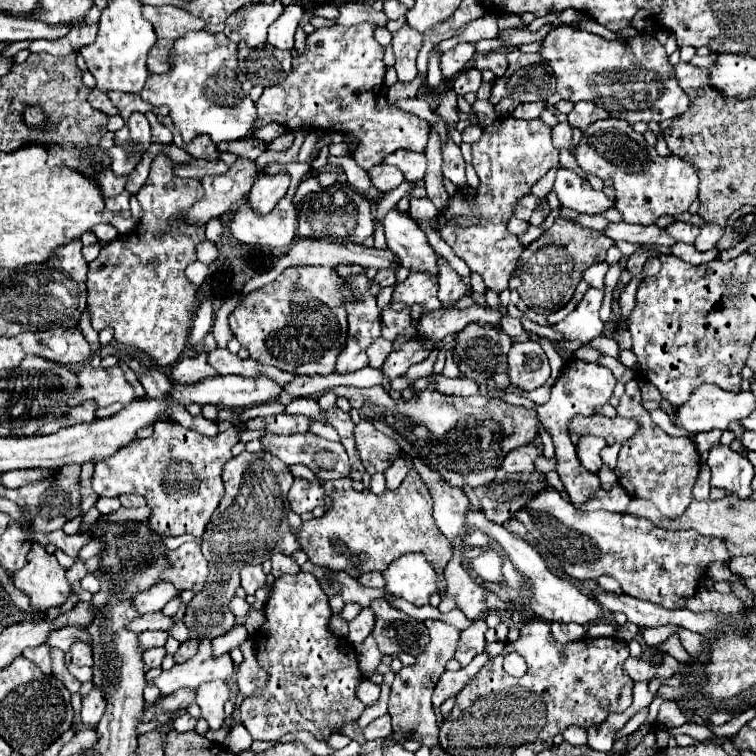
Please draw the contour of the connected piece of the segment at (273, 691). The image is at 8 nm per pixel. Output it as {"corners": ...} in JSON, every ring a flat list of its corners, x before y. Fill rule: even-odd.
{"corners":[[299,572,297,576,277,578,265,612,267,622,257,630,253,642,257,650,257,662,267,672,267,684,263,690,257,690,241,702,241,722,253,740,277,740,283,734,295,730,307,730,317,740,327,740,329,734,341,732,345,724,355,722,365,710,365,704,355,696,355,688,363,680,357,666,355,648,347,638,335,636,329,630,329,600,325,592,321,592,315,576]]}

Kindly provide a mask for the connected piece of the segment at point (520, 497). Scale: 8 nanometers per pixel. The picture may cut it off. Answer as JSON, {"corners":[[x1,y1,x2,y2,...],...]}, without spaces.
{"corners":[[499,468,495,480,475,488,475,494,483,504,485,516,503,524,511,520,521,508,525,508,531,498,545,492,547,488,551,488,551,484,541,472,511,474]]}

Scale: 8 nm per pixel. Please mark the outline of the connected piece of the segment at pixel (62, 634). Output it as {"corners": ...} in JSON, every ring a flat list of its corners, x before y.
{"corners":[[77,626,61,628,61,630,53,632,53,636,49,636,49,640,47,640,49,646,55,646,55,648,59,648,59,650,63,650,63,652,67,652,75,642,85,642,85,644,89,644,89,646,93,644,89,632,83,630,83,628,77,628]]}

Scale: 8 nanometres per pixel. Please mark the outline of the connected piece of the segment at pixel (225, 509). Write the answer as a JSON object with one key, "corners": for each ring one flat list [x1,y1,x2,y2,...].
{"corners":[[241,452,237,458,225,464,223,468,225,496,219,508,213,512,205,528,205,534,201,536,203,556,209,562,209,576,205,580,205,588,199,594,195,594,193,600,189,602,189,608,183,618,189,630,189,640,203,640,203,638,213,640,217,636,227,634,235,626,235,614,231,612,229,602,235,596,235,590,239,588,237,572,243,566,263,564,275,552,291,556,301,548,297,536,291,532,287,524,287,514,291,510,287,492,293,484,293,476,289,472,289,466,279,464,281,462,277,460,273,466,269,466,269,462,263,460,261,452,259,454]]}

